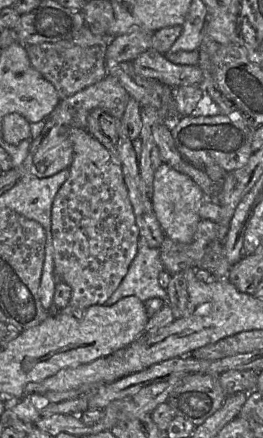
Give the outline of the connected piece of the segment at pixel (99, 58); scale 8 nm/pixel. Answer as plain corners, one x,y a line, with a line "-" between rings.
84,27
72,39
25,46
31,65
57,91
60,100
66,99
79,91
99,82
107,75
106,51
109,38
94,35

